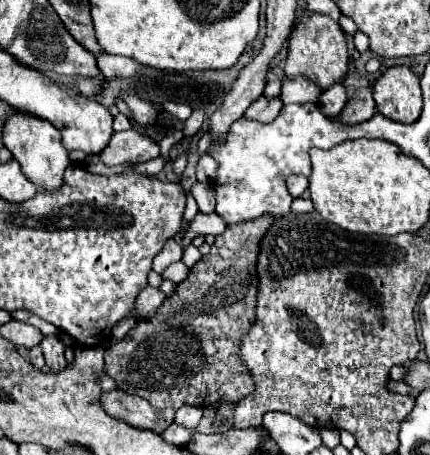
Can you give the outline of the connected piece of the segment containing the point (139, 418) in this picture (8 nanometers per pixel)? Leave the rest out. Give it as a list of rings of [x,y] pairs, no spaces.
[[[120,389],[102,393],[102,407],[104,411],[108,411],[108,415],[150,431],[168,429],[174,423],[176,415],[176,411],[156,411],[146,399],[140,399],[138,395],[128,395]]]

